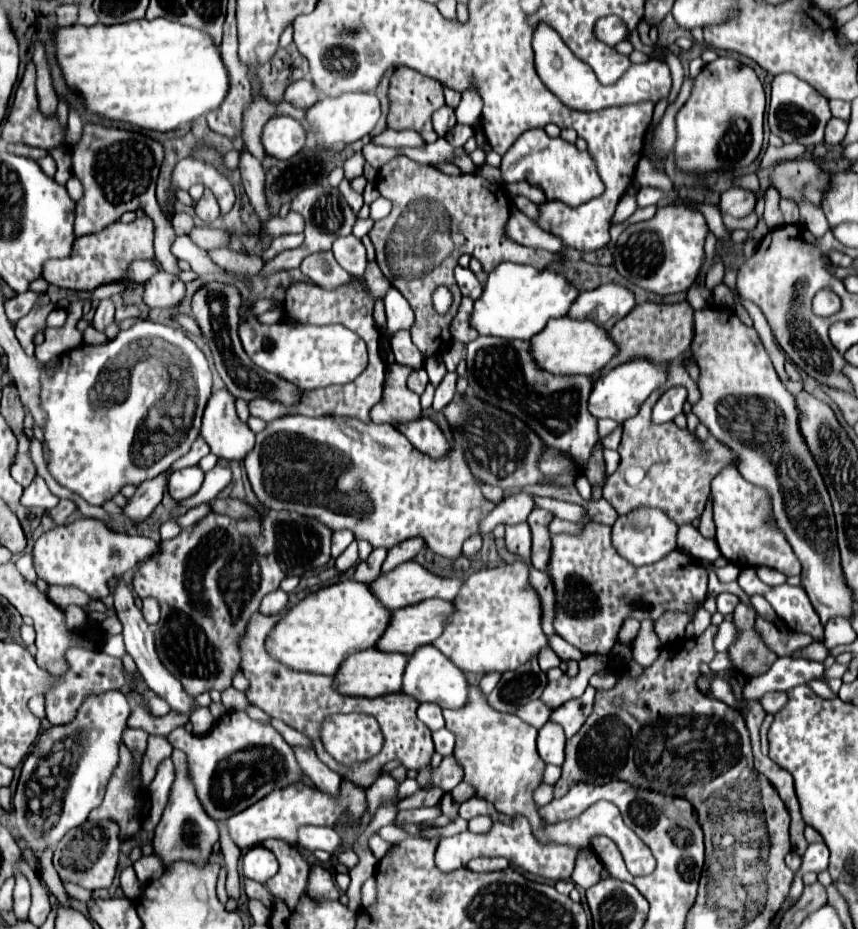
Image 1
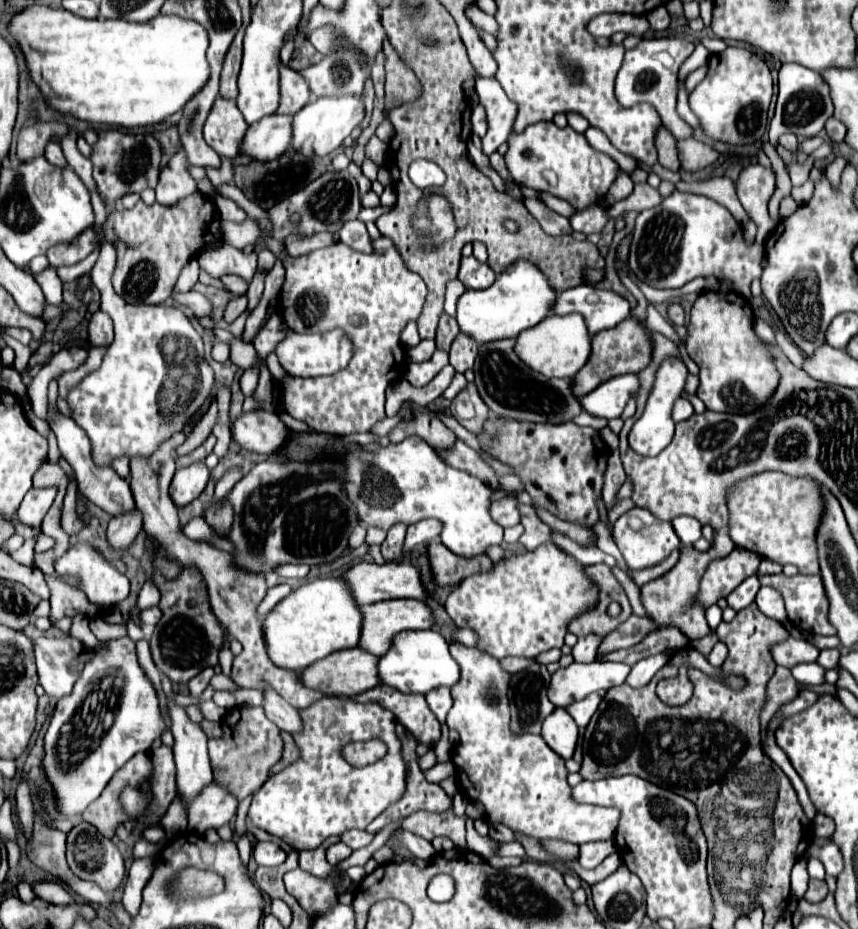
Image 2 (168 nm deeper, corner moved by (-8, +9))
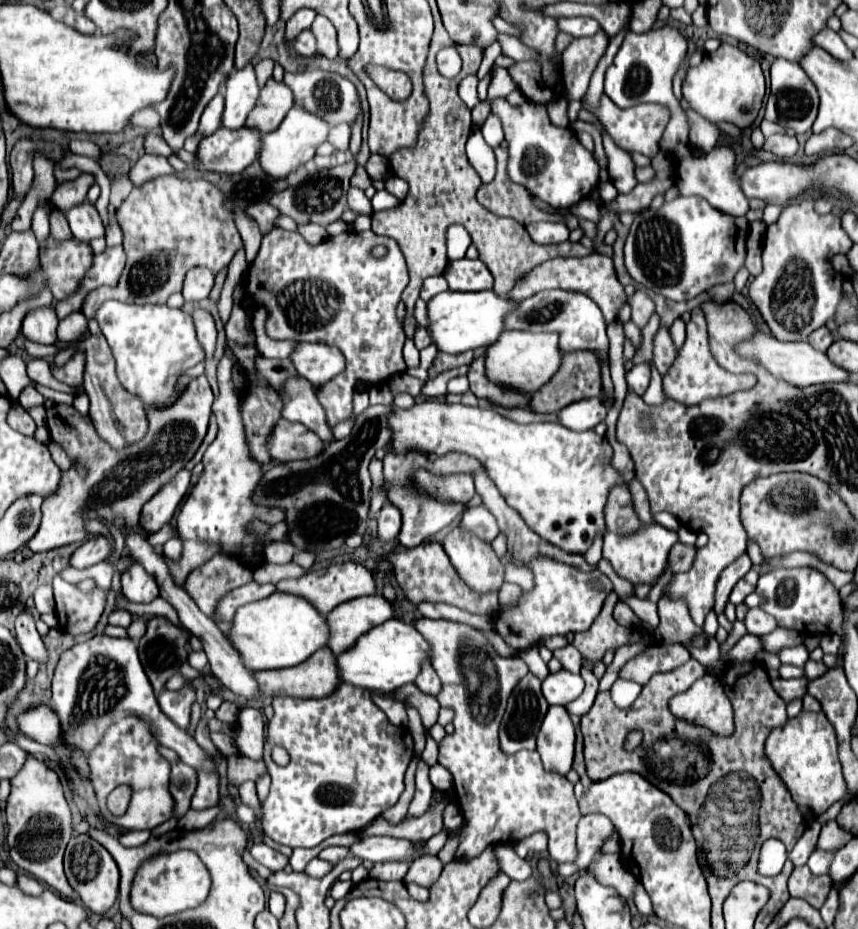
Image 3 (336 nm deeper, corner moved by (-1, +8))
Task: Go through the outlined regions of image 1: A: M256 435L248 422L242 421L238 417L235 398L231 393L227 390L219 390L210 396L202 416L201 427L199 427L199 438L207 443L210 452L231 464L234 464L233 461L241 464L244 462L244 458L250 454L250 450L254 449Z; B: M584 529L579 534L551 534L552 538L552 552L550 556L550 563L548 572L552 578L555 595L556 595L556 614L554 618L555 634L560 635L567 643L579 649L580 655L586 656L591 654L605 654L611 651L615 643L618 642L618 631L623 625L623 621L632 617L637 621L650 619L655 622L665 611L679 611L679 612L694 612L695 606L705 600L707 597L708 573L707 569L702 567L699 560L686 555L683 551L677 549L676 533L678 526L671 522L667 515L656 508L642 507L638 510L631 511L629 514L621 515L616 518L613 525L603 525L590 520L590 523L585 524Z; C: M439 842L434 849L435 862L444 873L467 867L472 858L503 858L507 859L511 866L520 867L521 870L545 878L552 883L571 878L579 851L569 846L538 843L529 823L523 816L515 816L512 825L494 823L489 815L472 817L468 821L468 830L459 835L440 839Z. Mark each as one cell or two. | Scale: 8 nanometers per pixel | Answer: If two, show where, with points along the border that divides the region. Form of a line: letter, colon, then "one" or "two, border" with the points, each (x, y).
A: one
B: two, border (611, 526), (610, 538), (613, 548), (635, 566), (655, 562), (676, 549)
C: two, border (494, 823), (487, 832), (474, 833), (468, 830)

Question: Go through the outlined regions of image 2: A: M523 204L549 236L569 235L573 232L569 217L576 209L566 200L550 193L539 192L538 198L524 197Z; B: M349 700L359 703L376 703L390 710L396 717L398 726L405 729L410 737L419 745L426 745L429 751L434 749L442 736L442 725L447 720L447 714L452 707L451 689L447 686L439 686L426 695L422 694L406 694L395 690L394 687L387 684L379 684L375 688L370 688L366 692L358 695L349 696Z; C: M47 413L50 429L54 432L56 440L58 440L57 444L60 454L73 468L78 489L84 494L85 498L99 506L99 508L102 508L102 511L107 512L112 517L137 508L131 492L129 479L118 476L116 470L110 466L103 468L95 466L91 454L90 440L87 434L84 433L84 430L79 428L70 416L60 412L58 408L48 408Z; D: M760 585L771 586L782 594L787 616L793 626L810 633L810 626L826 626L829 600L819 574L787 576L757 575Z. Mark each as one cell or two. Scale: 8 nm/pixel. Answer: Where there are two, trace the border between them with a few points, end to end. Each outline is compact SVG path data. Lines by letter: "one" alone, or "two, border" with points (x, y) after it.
A: two, border (537, 198), (556, 212), (568, 217)
B: two, border (425, 695), (424, 698), (429, 709), (442, 724)
C: one
D: one

